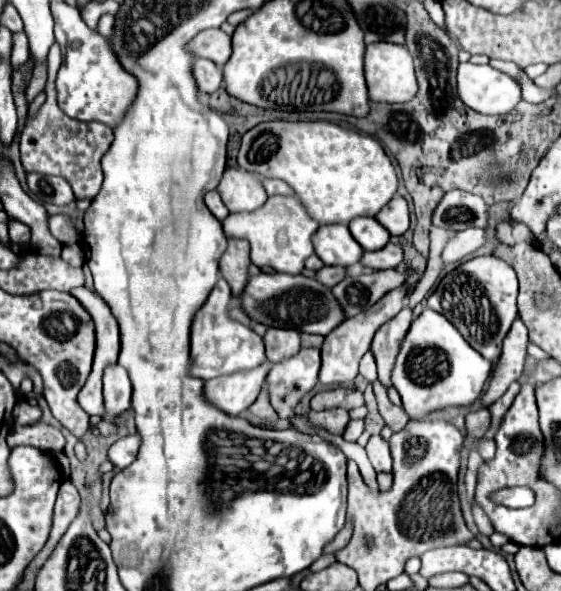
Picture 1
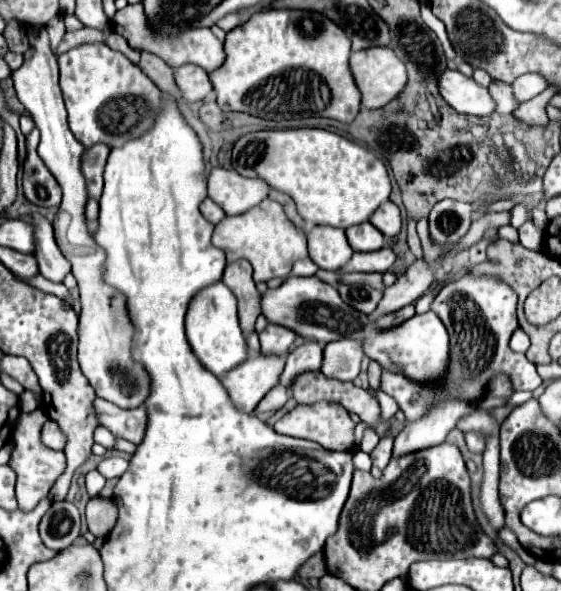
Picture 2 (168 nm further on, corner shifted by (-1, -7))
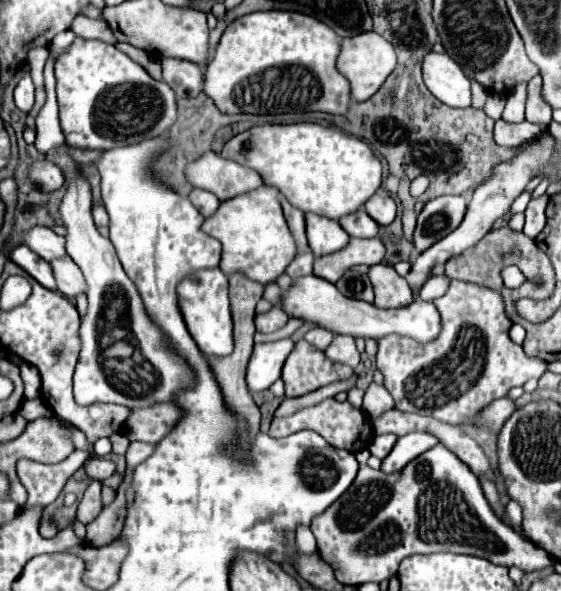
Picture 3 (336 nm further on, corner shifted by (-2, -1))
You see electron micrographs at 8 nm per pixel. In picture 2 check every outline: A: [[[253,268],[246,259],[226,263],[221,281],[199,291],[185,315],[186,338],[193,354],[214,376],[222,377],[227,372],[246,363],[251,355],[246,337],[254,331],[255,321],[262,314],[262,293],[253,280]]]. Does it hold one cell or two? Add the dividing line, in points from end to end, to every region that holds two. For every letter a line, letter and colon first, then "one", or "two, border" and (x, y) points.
A: two, border (219, 281), (235, 297), (237, 319), (242, 334), (245, 337)

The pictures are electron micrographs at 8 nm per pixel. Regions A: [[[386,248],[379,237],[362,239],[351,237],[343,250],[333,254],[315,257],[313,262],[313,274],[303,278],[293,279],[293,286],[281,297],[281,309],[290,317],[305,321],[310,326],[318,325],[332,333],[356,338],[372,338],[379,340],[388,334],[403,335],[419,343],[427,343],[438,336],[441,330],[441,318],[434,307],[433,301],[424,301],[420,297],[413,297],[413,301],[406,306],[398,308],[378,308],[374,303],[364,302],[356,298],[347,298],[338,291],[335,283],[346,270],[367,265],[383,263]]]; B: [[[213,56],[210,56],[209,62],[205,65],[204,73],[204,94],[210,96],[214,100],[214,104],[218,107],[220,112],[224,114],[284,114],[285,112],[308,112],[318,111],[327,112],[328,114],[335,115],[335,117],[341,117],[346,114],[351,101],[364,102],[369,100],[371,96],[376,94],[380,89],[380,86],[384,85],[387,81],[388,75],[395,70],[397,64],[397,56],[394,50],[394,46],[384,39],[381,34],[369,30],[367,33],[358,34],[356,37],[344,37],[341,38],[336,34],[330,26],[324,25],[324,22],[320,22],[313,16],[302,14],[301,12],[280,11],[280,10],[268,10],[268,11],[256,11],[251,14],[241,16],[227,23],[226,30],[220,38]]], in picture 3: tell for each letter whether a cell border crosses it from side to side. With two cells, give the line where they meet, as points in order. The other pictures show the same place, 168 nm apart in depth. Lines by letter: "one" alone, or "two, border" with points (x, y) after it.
A: two, border (313, 273), (324, 279), (334, 284)
B: two, border (341, 38), (338, 56), (335, 59), (335, 67), (347, 80), (352, 99)

